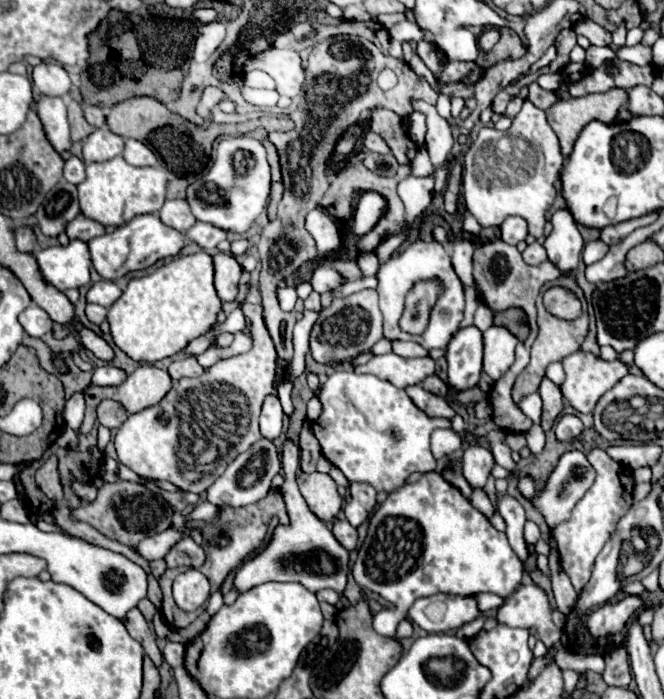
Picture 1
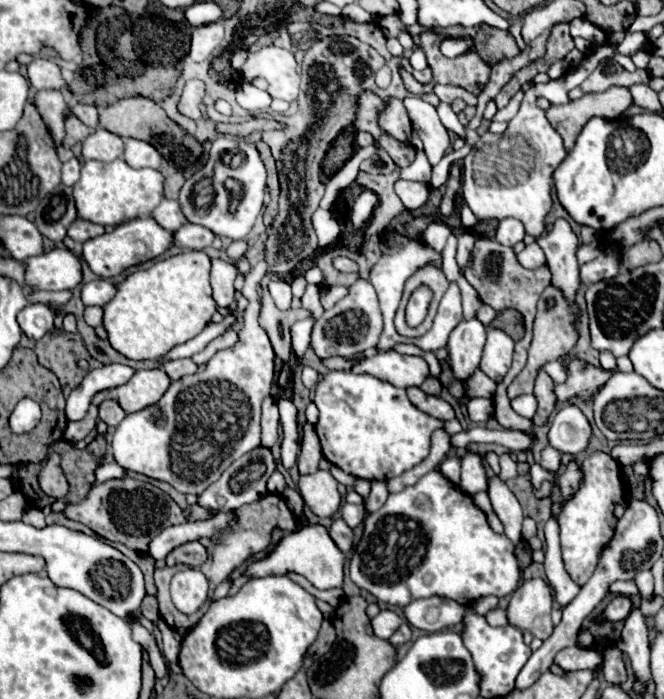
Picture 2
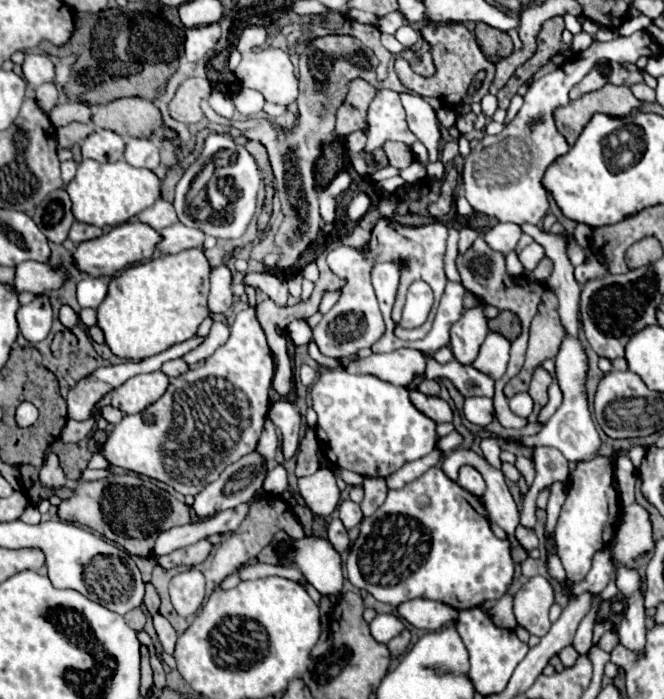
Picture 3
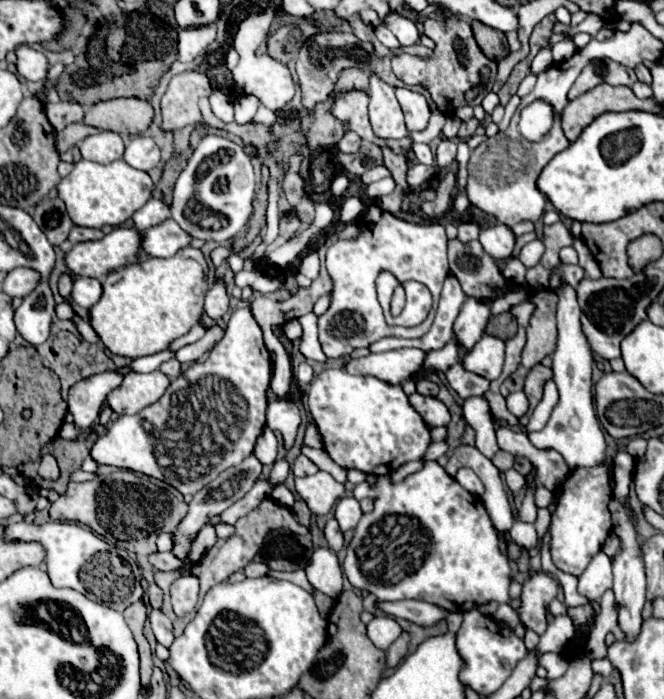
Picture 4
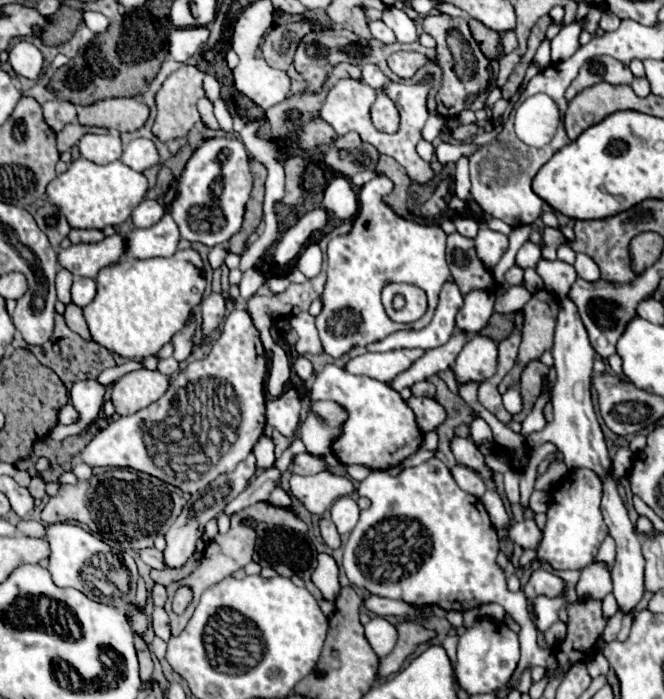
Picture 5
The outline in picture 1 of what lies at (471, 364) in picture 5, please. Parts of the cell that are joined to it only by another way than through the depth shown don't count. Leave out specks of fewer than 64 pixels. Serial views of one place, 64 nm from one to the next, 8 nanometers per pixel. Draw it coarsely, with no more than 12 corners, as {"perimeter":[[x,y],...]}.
{"perimeter":[[504,326],[484,332],[484,372],[498,380],[518,338]]}

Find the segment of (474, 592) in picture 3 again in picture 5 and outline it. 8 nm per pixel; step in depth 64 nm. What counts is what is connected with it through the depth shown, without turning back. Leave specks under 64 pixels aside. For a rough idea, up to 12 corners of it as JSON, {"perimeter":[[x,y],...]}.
{"perimeter":[[430,458],[370,472],[344,546],[352,586],[458,612],[496,602],[538,646],[484,504]]}

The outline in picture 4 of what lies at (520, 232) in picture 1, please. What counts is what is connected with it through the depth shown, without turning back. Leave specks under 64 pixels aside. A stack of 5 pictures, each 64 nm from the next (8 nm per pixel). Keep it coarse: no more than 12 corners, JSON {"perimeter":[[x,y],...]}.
{"perimeter":[[506,224],[480,232],[490,256],[504,260],[514,250],[516,234]]}

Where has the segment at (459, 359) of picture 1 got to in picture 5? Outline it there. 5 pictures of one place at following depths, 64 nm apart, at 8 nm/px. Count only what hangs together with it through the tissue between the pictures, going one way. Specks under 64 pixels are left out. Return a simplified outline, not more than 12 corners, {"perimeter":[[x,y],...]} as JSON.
{"perimeter":[[474,290],[456,316],[460,332],[478,334],[494,312],[494,294]]}

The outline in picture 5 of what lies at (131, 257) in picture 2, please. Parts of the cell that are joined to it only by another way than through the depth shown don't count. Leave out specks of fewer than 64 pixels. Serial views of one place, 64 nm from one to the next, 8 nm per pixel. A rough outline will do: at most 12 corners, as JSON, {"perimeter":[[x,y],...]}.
{"perimeter":[[116,232],[96,244],[72,244],[58,262],[72,274],[96,278],[124,252]]}

